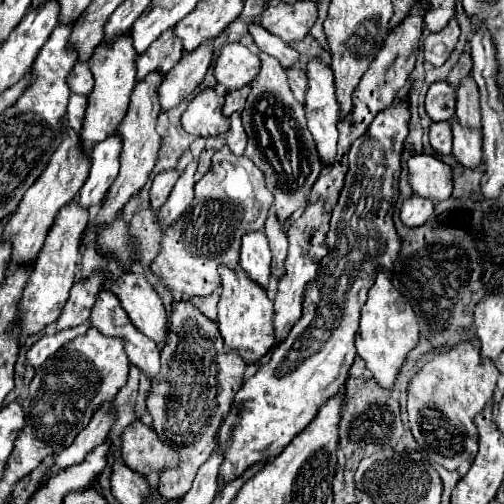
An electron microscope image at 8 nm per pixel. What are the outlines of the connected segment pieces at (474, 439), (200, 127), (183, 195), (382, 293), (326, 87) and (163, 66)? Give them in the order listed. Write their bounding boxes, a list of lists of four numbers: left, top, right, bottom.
[[408,341,498,469],[182,89,230,137],[160,155,198,227],[356,271,418,387],[306,57,338,165],[136,29,182,81]]

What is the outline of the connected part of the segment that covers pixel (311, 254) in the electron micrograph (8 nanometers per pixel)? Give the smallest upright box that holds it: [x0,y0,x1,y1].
[274,201,330,341]

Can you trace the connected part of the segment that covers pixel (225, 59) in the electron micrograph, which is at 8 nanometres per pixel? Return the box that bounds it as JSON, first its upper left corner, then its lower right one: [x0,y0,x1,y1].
[214,43,260,91]

